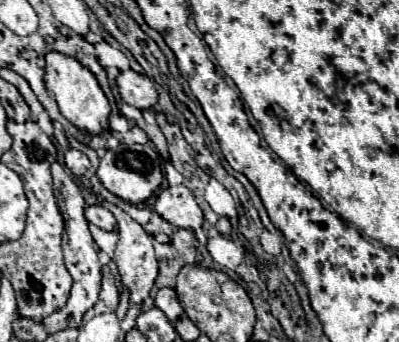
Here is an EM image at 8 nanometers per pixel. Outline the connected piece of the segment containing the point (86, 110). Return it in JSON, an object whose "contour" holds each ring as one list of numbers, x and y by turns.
{"contour":[[49,52,45,56,47,60,47,76,45,76,45,86,47,90,55,96,59,112,79,130,85,130,93,136,105,132,109,128,109,102,97,82,97,78,93,74,89,74,89,70,85,70,85,66,81,66,75,58,69,58,65,54,57,54,57,52]]}

